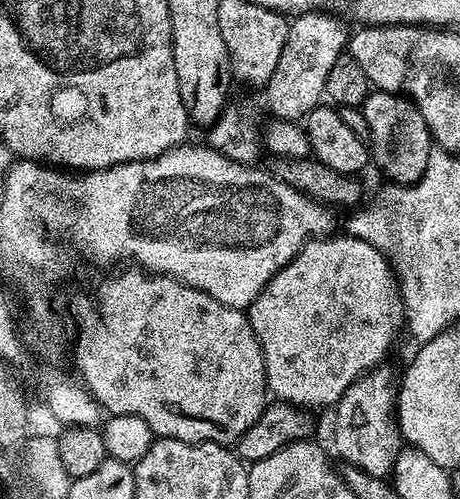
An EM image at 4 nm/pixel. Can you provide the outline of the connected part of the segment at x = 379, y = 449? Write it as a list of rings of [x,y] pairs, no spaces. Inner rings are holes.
[[[380,364],[362,374],[339,397],[334,407],[335,450],[348,466],[356,466],[365,472],[387,478],[395,469],[395,461],[401,449],[401,435],[397,425],[397,386],[391,383],[391,370]]]

